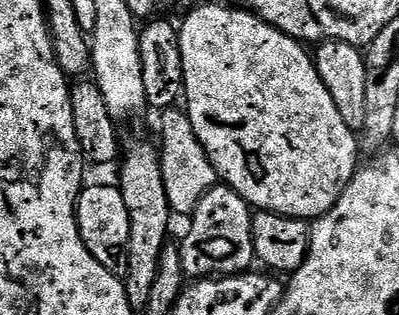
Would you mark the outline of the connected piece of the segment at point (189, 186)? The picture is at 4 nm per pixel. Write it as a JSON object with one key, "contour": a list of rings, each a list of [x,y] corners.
{"contour":[[[178,107],[168,108],[162,116],[163,133],[157,136],[157,147],[165,182],[165,198],[169,198],[169,206],[176,217],[190,218],[197,210],[203,195],[217,183],[215,167],[209,162],[186,111]]]}

